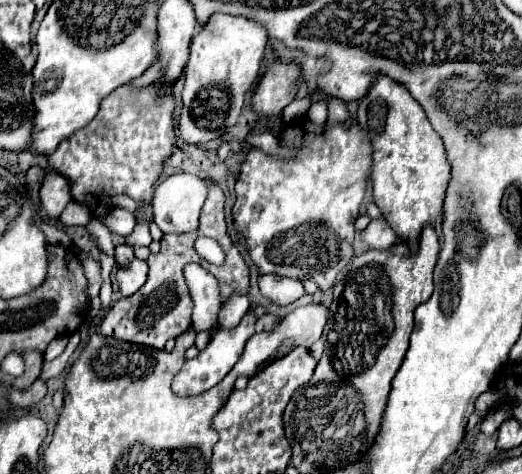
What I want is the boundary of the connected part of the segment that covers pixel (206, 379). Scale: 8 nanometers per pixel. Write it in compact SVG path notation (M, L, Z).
M250 308L246 312L246 316L242 318L238 328L234 328L234 330L224 330L224 328L214 330L208 348L202 350L194 360L186 360L186 364L178 372L178 378L172 380L172 390L178 396L196 396L196 394L202 394L204 390L212 388L214 384L218 384L226 376L226 372L238 362L246 340L254 334L254 322L256 322L256 316L252 314L252 308Z

